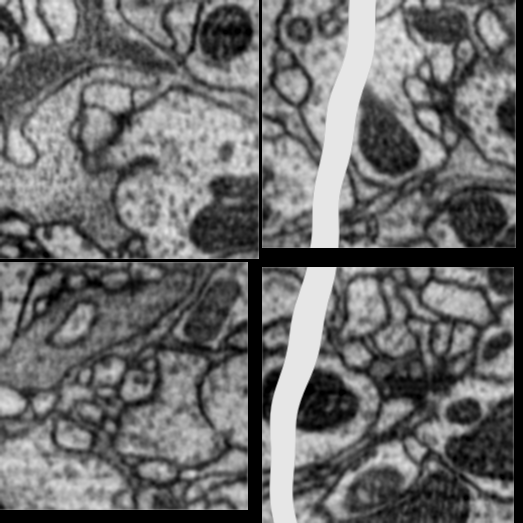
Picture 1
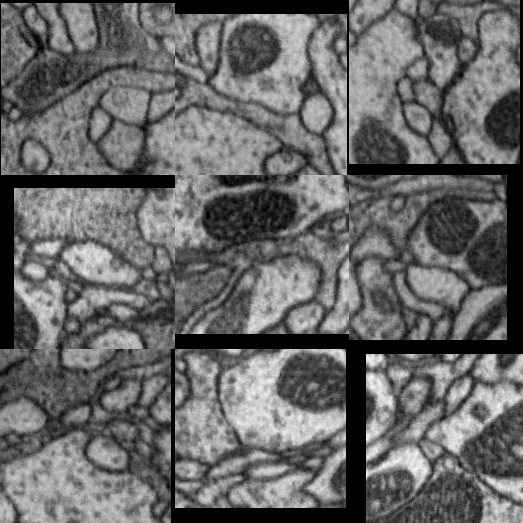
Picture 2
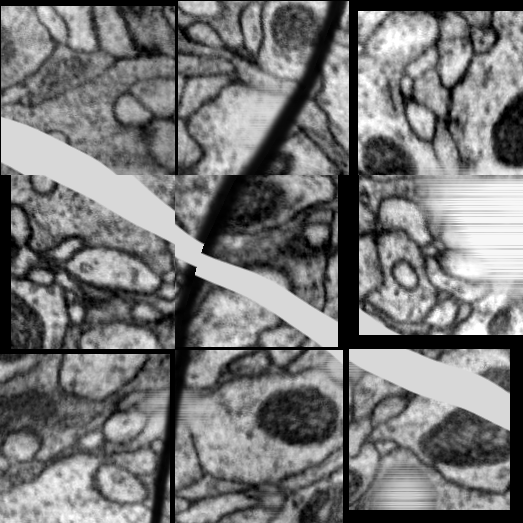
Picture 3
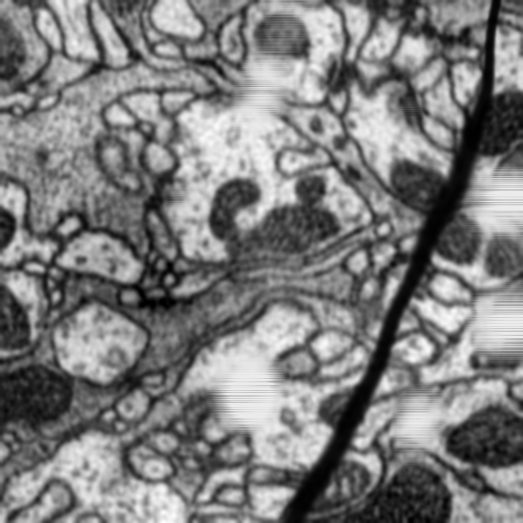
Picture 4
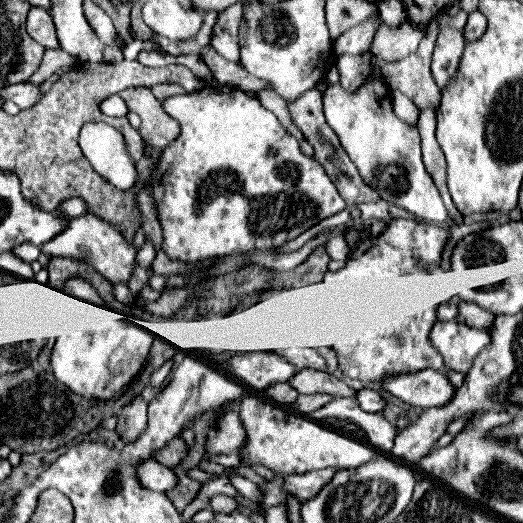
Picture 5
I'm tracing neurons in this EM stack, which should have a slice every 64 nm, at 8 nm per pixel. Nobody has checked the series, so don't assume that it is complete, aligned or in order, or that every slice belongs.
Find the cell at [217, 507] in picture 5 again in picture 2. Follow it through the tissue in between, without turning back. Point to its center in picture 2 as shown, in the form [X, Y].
[185, 470]

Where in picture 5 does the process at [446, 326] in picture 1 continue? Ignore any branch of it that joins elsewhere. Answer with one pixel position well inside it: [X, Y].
[427, 388]

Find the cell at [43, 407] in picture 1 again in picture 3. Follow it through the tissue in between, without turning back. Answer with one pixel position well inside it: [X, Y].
[93, 443]

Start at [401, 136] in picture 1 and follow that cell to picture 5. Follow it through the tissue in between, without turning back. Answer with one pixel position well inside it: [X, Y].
[389, 157]

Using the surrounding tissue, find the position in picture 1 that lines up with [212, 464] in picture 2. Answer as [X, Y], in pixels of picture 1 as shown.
[194, 466]

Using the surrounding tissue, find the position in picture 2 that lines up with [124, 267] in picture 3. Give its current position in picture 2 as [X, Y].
[115, 264]

